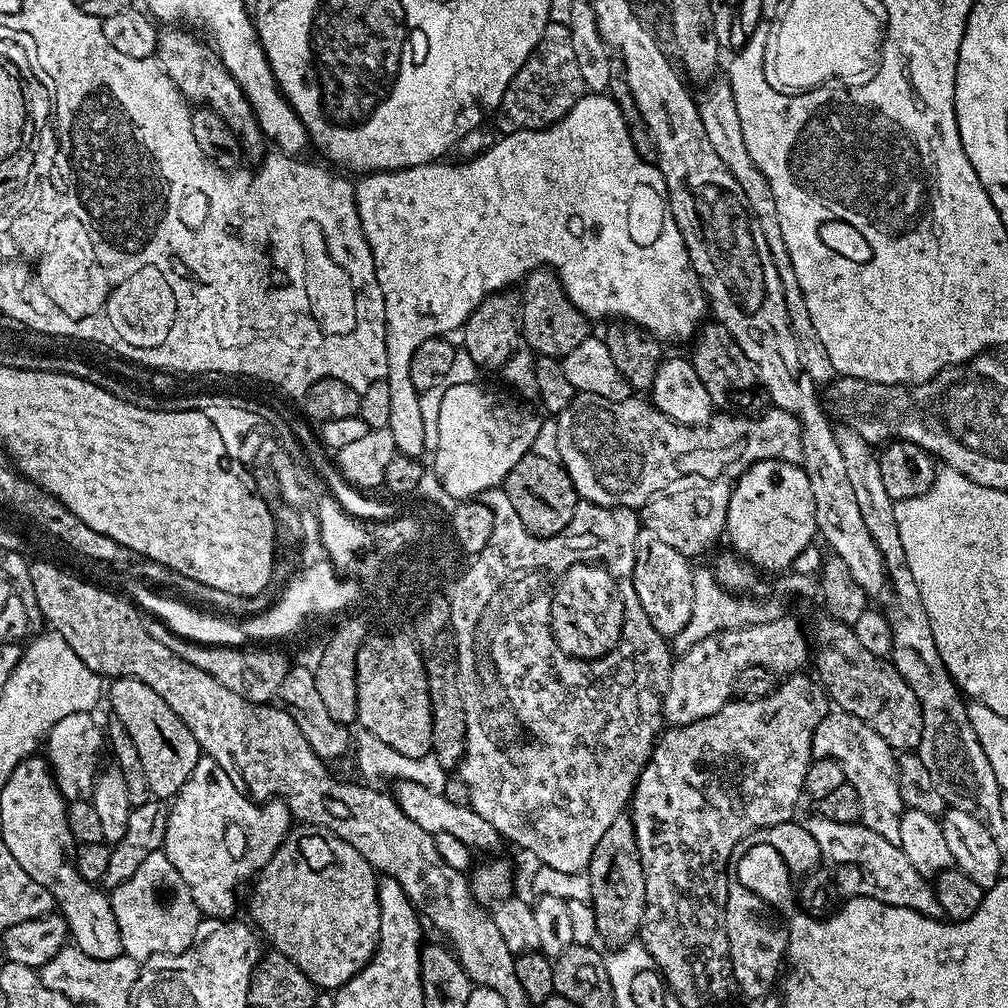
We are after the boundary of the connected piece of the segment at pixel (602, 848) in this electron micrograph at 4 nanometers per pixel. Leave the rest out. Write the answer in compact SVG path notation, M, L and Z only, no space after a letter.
M620 813L602 834L591 855L586 875L590 882L588 900L594 910L597 937L610 948L633 941L645 916L646 880L631 815Z

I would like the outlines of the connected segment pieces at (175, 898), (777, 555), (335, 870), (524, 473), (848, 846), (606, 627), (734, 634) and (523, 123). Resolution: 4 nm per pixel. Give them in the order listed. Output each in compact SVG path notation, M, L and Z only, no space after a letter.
M163 850L150 854L126 882L111 889L110 899L122 938L123 955L141 962L147 962L151 956L177 956L187 950L202 919L190 886L182 882L182 874L174 870L174 862L166 858Z
M763 460L751 464L731 489L726 540L733 544L729 545L736 555L757 570L791 569L798 554L817 535L814 494L810 494L810 478L806 478L803 467L781 460Z
M317 824L296 826L285 836L276 853L270 858L268 865L258 874L258 879L255 881L256 893L252 896L252 916L260 923L261 929L259 928L259 931L262 933L263 939L267 943L269 940L272 943L269 945L275 951L288 956L295 962L306 974L306 978L310 978L310 982L316 985L317 989L335 990L346 982L350 982L350 978L354 978L354 974L358 974L372 961L372 955L376 952L376 946L380 942L380 899L376 889L377 883L378 873L376 869L370 866L370 862L366 862L366 858L362 858L362 854L358 854L358 850L354 850L354 846L350 846L350 842L338 838L329 828L319 828Z
M533 454L526 455L518 466L514 466L514 470L510 470L502 487L530 534L556 536L567 524L572 523L578 497L574 482L570 482L570 474L563 464Z
M815 814L809 816L804 825L820 848L823 863L831 868L829 871L837 893L839 890L843 897L849 899L858 896L874 898L887 905L914 910L923 916L941 915L933 885L925 876L918 874L918 870L914 870L910 858L899 845L888 842L862 823L833 822Z
M574 566L566 580L558 576L546 584L548 592L548 632L550 644L560 646L564 656L584 656L584 664L598 664L610 658L624 644L626 611L618 581L606 570L594 566Z
M788 614L768 623L748 624L746 627L729 628L711 635L685 649L673 661L661 717L671 727L700 721L728 703L735 691L738 674L750 665L762 666L778 676L789 676L803 671L807 660L809 663L809 639L807 642L799 622L788 617Z
M549 22L546 30L542 30L542 38L538 38L538 46L534 46L530 58L522 62L522 70L514 74L510 86L506 86L506 94L502 94L502 102L494 113L495 131L507 134L548 128L558 123L585 95L572 32L567 23Z

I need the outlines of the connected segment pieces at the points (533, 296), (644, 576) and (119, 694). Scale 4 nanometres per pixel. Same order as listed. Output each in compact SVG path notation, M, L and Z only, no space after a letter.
M548 270L529 272L522 281L522 295L520 296L520 313L522 314L522 326L520 335L523 343L537 357L551 356L563 358L570 354L570 350L582 346L590 338L589 321L580 315L567 294L560 287L560 281Z
M643 526L635 536L634 574L630 586L634 588L641 615L665 638L674 638L689 621L694 602L694 568L690 564L689 557L679 554Z
M117 676L109 684L112 685L106 688L106 704L108 700L112 707L111 715L126 726L134 747L138 749L138 759L146 774L149 793L156 798L175 798L202 755L194 734L186 730L186 722L182 722L182 718L166 706L165 700L146 686L146 682Z

